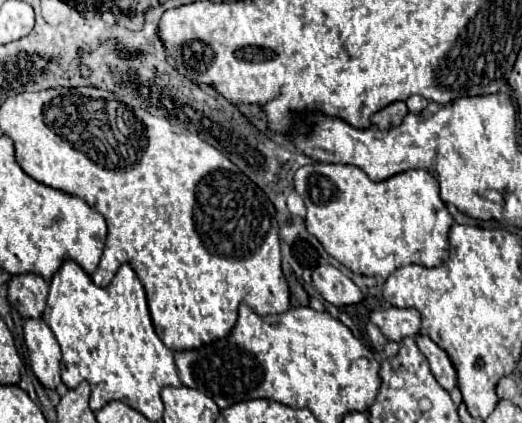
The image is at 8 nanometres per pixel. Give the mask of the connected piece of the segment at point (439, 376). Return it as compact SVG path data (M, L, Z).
M419 335L417 345L419 345L421 353L427 357L437 383L447 391L457 387L457 373L455 373L455 365L451 361L451 357L439 345L435 345L427 335Z

